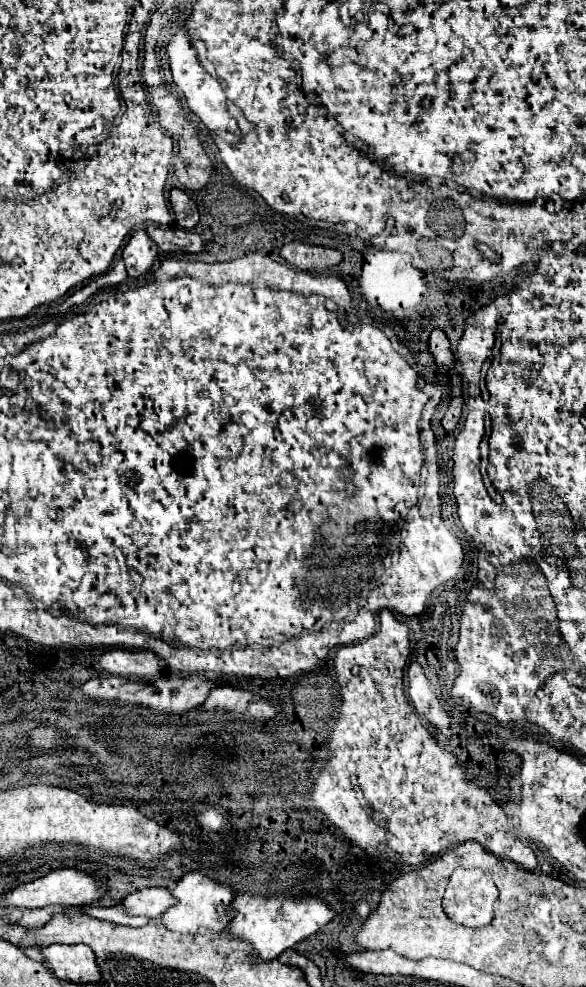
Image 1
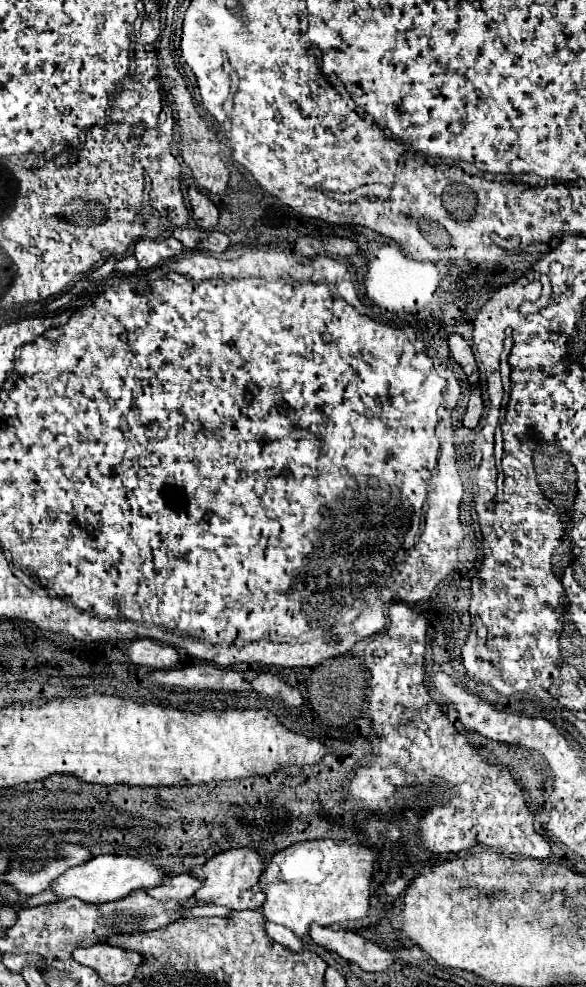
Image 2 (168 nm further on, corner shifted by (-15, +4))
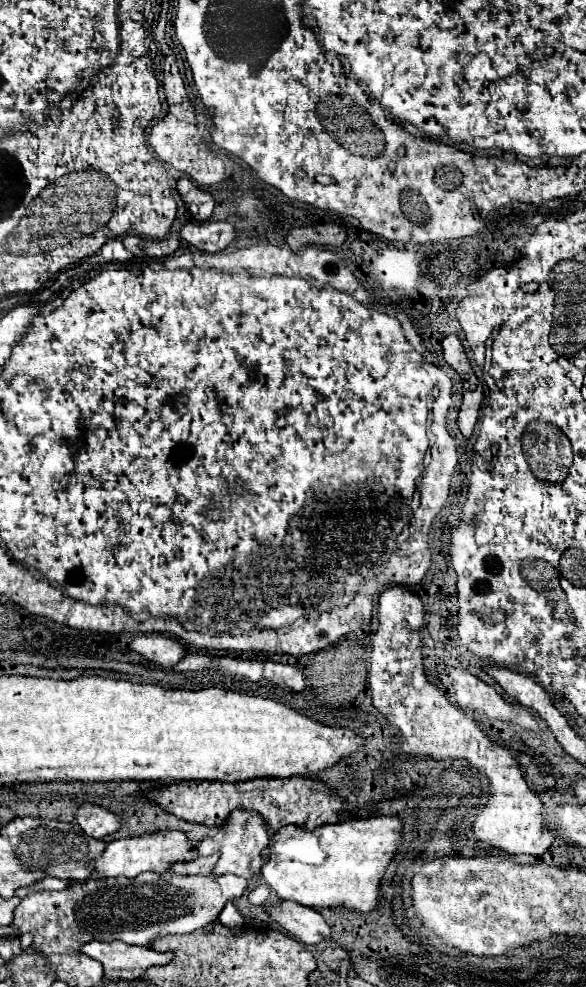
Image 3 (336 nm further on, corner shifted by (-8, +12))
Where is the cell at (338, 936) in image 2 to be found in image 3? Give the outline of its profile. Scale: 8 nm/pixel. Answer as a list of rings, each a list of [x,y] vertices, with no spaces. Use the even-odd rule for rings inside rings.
[[[276,901],[264,905],[264,911],[270,915],[272,921],[276,921],[296,941],[302,941],[304,945],[316,945],[332,937],[332,931],[326,925],[324,917],[312,907],[304,907],[296,901]]]

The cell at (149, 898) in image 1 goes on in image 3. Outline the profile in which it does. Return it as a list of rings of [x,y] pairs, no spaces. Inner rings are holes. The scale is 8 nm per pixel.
[[[212,853],[208,857],[198,857],[190,863],[176,863],[176,865],[172,865],[170,871],[180,873],[180,875],[198,875],[198,873],[208,875],[208,873],[212,873],[216,861],[218,861],[218,853]]]

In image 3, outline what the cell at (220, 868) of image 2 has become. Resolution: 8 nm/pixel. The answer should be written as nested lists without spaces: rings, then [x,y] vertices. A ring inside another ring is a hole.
[[[236,809],[236,813],[232,813],[228,817],[228,821],[224,821],[224,825],[220,827],[220,831],[214,837],[206,837],[198,845],[198,851],[202,855],[210,855],[214,851],[220,853],[220,859],[214,867],[214,875],[234,873],[234,875],[252,879],[260,873],[260,867],[268,861],[268,839],[270,839],[268,827],[266,827],[264,819],[260,817],[260,813],[248,811],[248,809]]]

